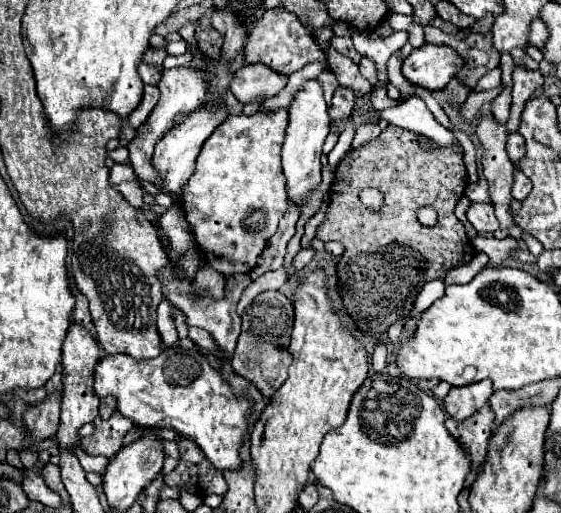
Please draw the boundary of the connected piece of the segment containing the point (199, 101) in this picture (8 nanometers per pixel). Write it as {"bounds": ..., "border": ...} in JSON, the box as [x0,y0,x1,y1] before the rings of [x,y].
{"bounds":[129,54,205,182],"border":[[[195,54],[193,62],[185,64],[185,66],[179,66],[179,68],[171,68],[171,70],[165,70],[163,72],[163,78],[159,82],[159,90],[161,90],[161,98],[157,102],[157,106],[153,108],[153,112],[149,114],[147,122],[143,126],[137,128],[137,134],[135,138],[129,142],[129,158],[131,158],[131,164],[133,164],[133,170],[139,174],[141,180],[147,180],[147,182],[155,182],[155,170],[151,166],[151,156],[153,156],[153,146],[159,142],[159,138],[165,136],[165,132],[169,132],[171,128],[175,128],[177,120],[175,116],[177,114],[191,114],[195,108],[203,106],[205,104],[205,84],[203,84],[203,72],[193,72],[191,68],[197,66],[203,70],[203,54]]]}

